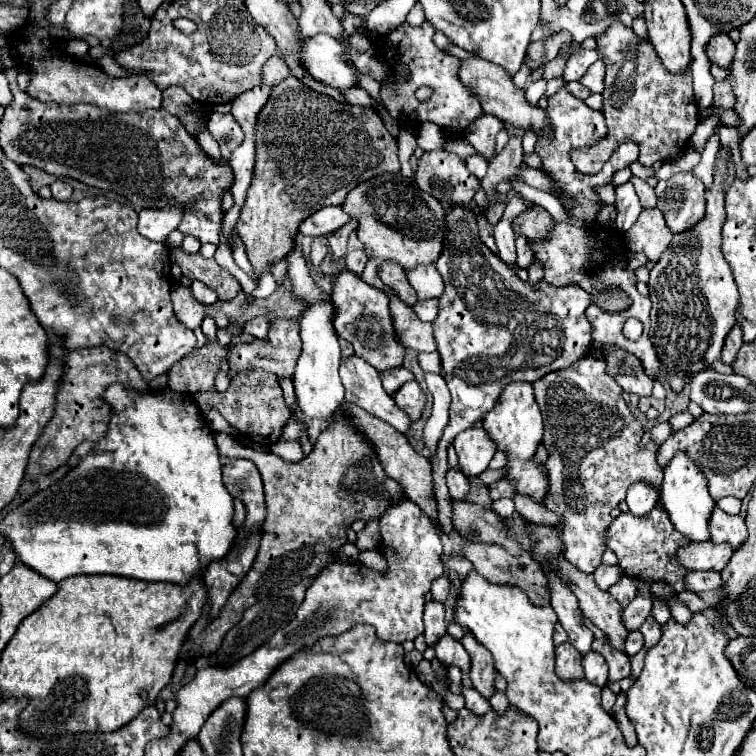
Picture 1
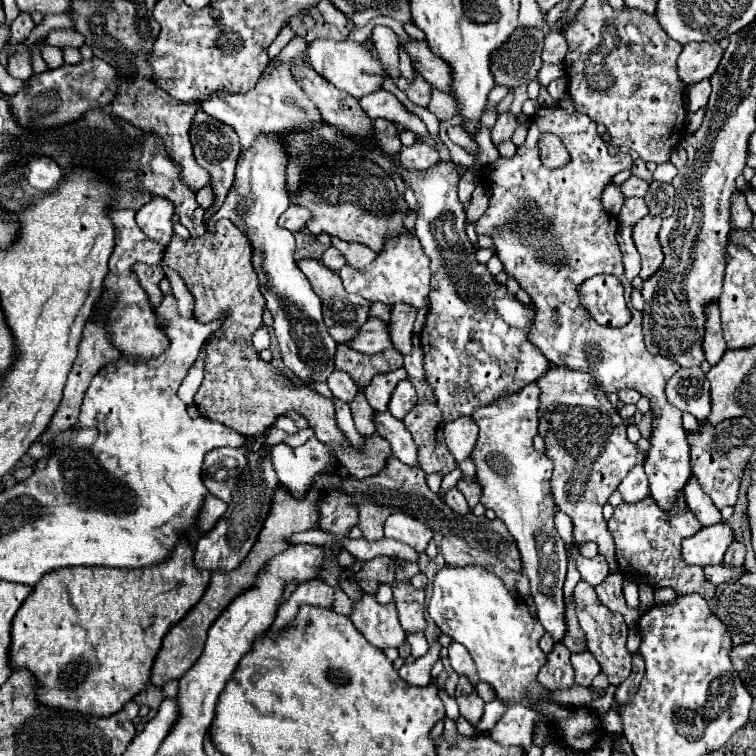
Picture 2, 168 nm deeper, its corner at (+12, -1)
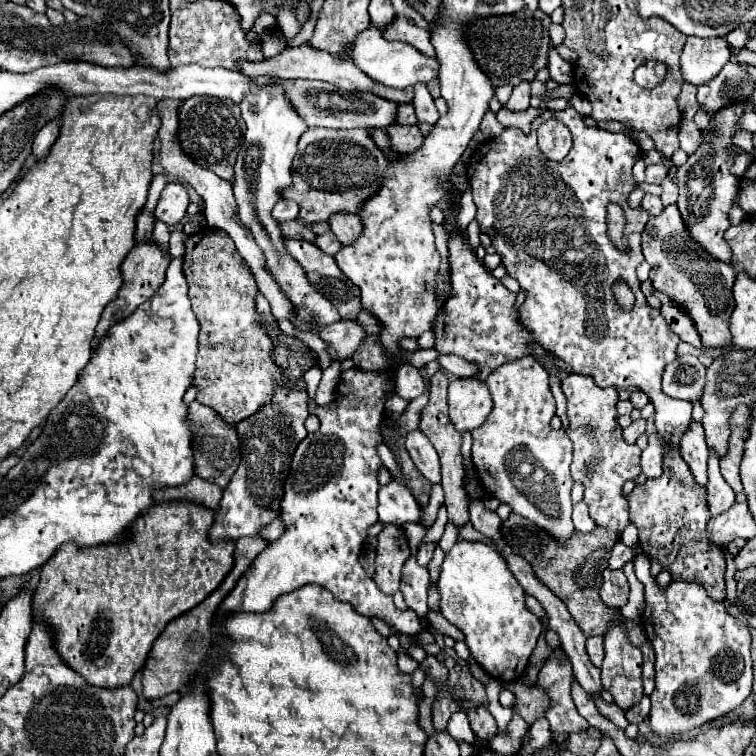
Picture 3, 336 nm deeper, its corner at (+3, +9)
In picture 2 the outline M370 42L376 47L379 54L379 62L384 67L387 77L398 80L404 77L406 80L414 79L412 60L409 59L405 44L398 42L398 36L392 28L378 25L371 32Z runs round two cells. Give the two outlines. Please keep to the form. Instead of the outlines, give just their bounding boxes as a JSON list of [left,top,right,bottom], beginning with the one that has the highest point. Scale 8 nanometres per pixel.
[[370,25,401,80],[398,44,414,81]]

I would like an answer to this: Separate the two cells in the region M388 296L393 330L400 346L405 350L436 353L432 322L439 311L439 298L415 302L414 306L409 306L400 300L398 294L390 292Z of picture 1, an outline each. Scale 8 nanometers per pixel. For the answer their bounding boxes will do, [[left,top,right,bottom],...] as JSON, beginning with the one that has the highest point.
[[388,293,437,352],[411,298,439,322]]

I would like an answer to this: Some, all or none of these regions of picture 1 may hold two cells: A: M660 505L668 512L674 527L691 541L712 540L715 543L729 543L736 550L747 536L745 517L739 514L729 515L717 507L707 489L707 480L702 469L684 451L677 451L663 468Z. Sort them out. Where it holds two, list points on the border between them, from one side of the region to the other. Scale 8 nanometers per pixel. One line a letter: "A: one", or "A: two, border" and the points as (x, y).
A: two, border (714, 503), (707, 521), (710, 539)

